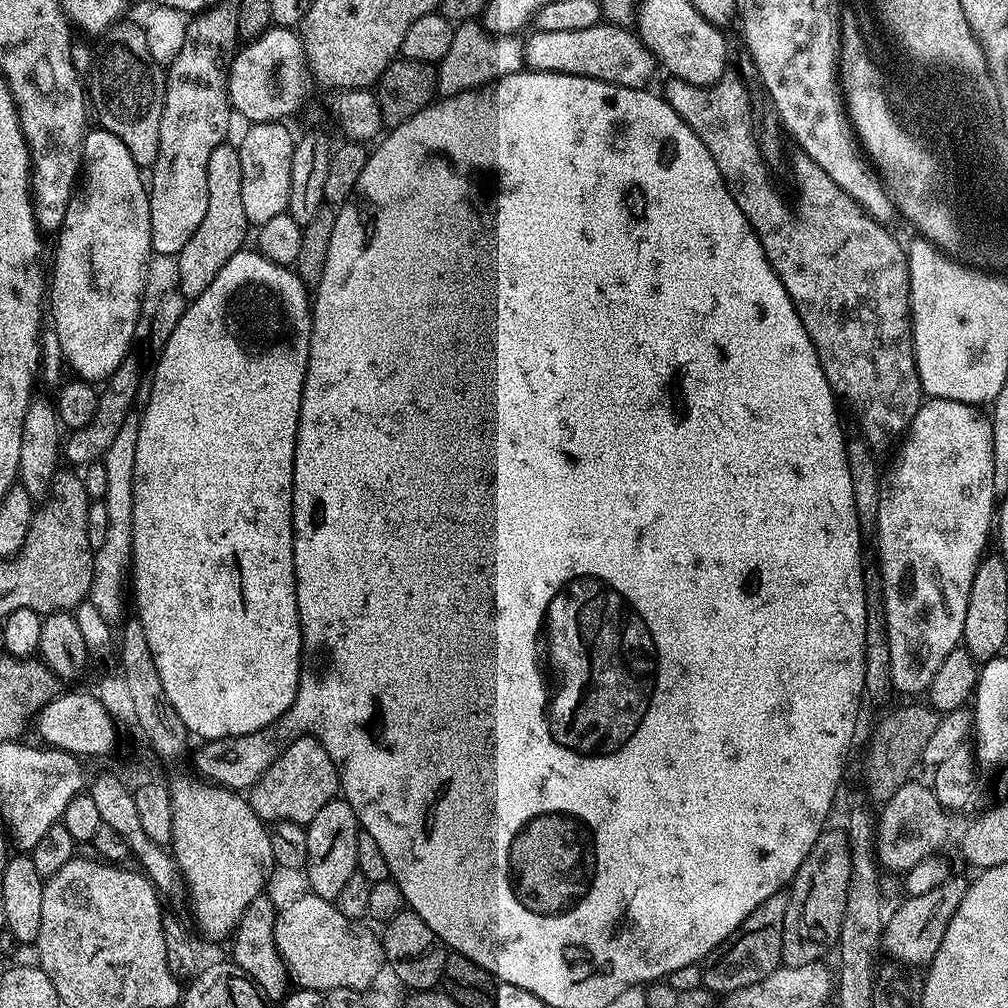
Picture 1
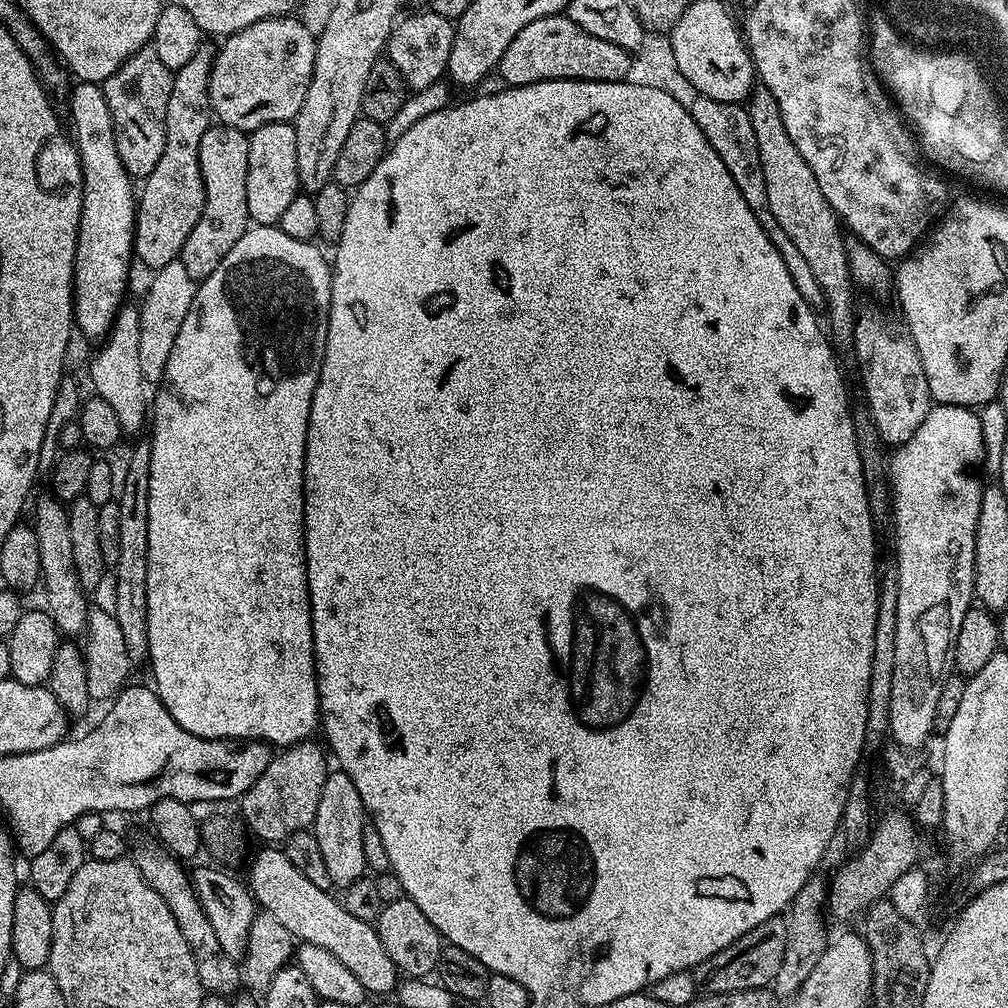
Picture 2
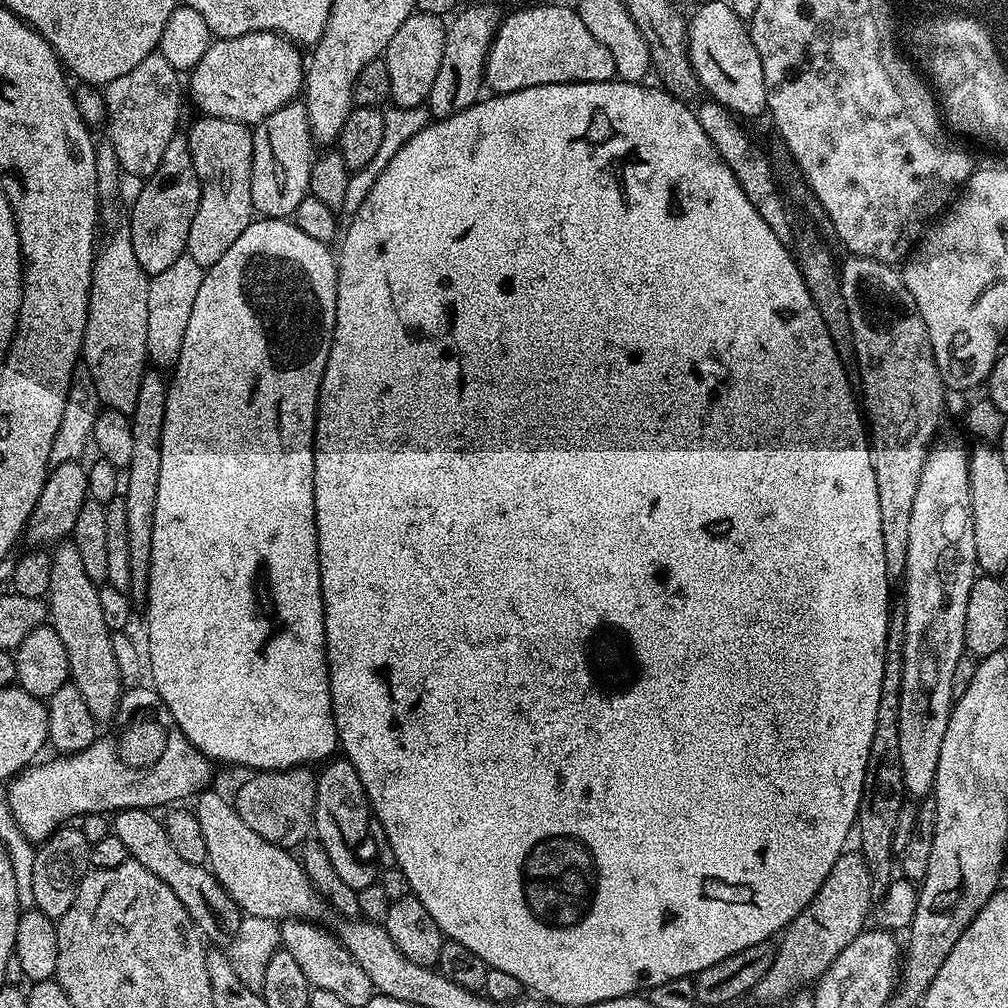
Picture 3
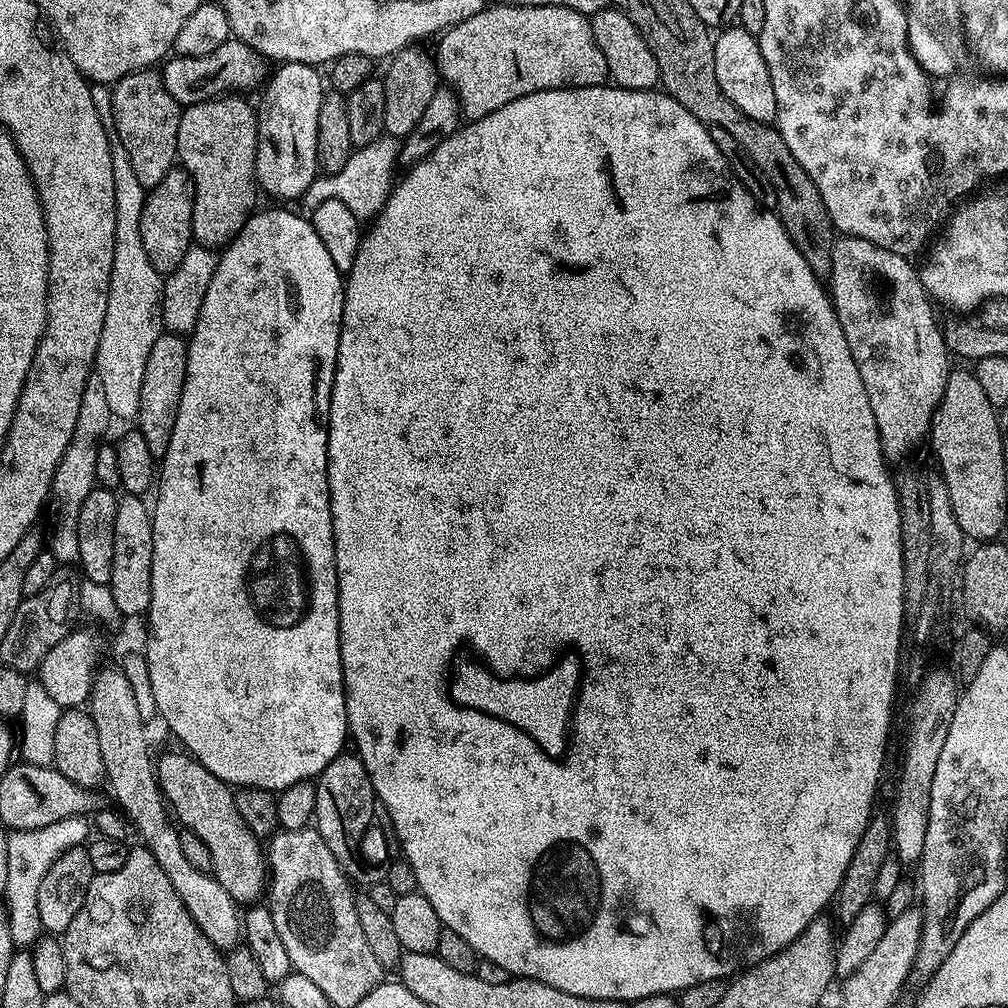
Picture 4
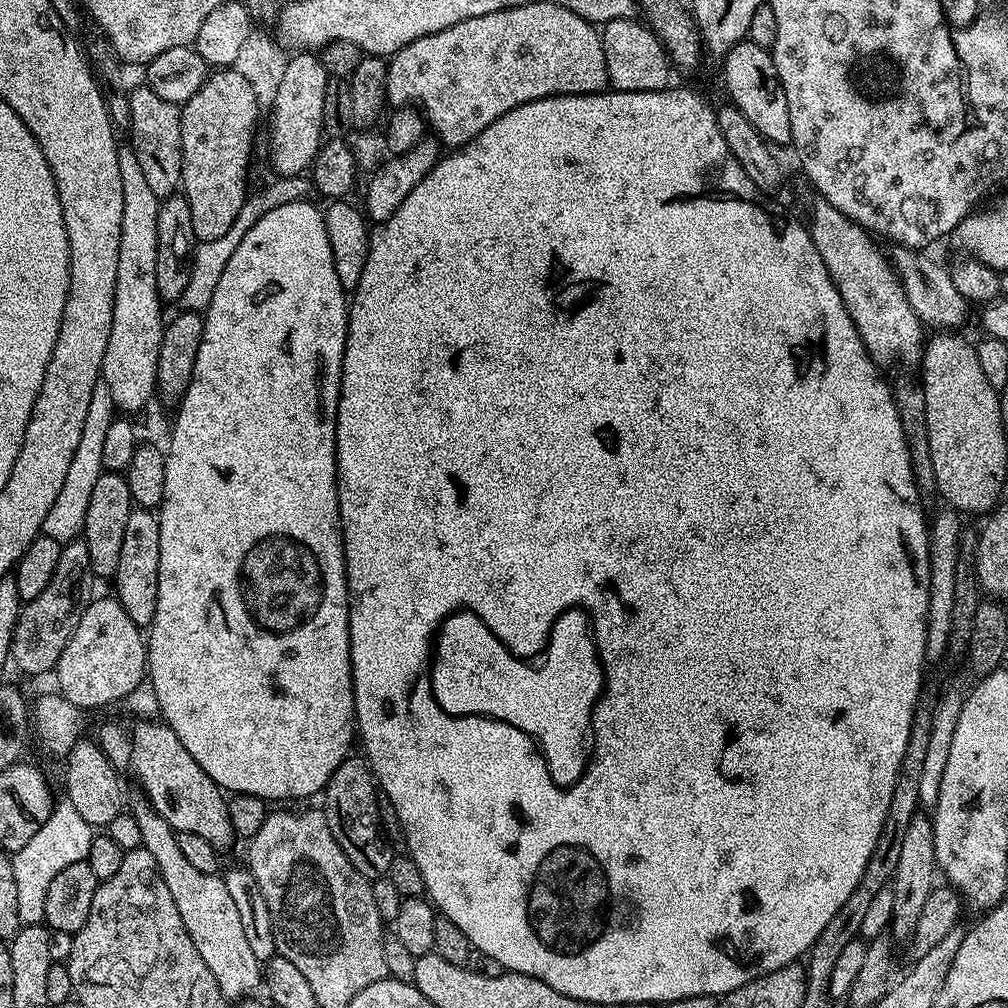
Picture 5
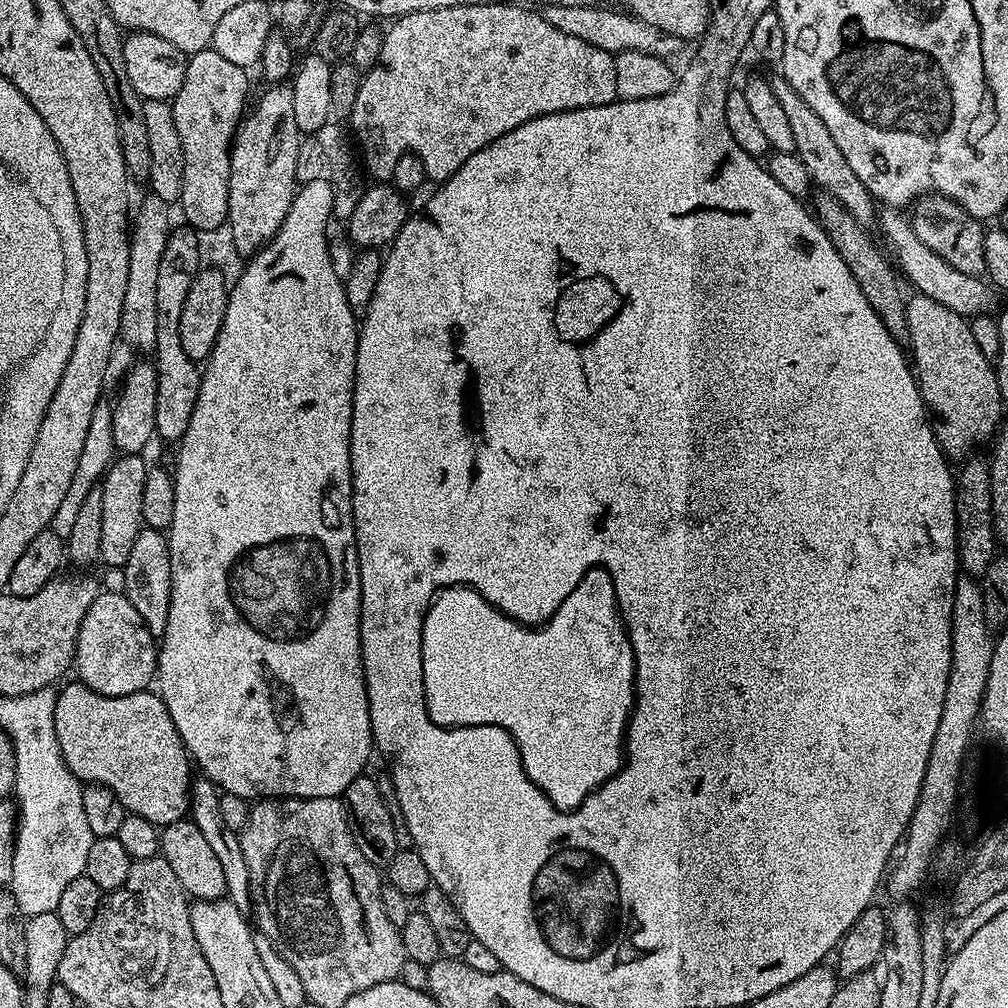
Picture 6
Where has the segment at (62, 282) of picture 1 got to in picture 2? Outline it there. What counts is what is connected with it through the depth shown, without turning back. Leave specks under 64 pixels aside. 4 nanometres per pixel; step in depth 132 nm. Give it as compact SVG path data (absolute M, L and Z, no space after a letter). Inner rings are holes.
M73 83L68 112L72 115L72 128L76 131L75 151L80 153L80 172L84 175L84 197L80 207L80 229L76 232L76 275L72 277L74 289L74 324L84 336L107 336L116 320L116 313L125 303L124 291L128 288L128 267L134 264L134 230L136 229L137 193L132 192L133 177L118 158L116 132L112 128L110 106L99 84Z

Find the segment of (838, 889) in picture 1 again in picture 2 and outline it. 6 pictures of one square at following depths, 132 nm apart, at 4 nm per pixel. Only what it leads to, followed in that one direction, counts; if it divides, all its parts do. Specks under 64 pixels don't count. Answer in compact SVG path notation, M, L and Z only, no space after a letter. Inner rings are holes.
M813 876L803 884L802 890L795 895L788 910L787 950L783 955L783 963L779 966L778 974L772 983L772 991L775 999L785 1004L795 999L797 991L802 983L810 976L814 966L828 945L826 938L827 883L821 881L818 876Z

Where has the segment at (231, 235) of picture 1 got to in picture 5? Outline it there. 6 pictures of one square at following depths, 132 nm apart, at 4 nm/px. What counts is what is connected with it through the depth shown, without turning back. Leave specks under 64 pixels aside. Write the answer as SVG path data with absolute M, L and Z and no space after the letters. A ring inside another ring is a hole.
M224 66L213 71L203 86L194 93L180 110L182 122L182 195L190 202L190 222L194 222L194 234L197 241L212 241L222 238L230 226L234 226L234 218L238 218L238 210L242 210L242 202L250 195L248 188L248 167L252 164L252 143L256 140L256 119L262 113L262 107L255 100L253 87L246 82L242 74L238 74L232 66Z

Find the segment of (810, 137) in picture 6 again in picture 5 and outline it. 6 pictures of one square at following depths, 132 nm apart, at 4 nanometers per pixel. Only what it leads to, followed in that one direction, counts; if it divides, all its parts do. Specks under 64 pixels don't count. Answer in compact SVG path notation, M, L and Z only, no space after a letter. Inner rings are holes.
M897 247L896 253L891 253L890 263L900 277L900 285L906 294L906 302L918 314L920 323L932 330L960 330L968 320L969 301L965 300L952 281L951 271L943 268L936 260L924 256L923 251L914 248Z

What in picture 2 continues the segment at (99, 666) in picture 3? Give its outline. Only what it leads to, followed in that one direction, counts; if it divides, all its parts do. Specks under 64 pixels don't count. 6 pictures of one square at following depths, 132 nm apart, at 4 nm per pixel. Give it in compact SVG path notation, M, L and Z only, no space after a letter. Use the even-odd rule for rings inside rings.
M47 494L36 504L36 520L34 527L38 538L38 554L40 555L40 579L44 596L48 599L46 611L48 617L56 623L56 631L68 638L76 638L85 631L90 609L90 600L80 583L80 575L76 573L73 542L70 538L70 522L68 508L55 495Z

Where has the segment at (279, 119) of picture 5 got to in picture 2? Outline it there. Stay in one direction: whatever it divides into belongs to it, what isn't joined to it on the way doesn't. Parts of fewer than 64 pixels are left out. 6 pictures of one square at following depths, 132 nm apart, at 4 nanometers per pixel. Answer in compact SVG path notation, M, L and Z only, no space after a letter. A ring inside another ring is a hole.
M288 122L263 124L248 136L248 173L246 174L246 206L256 224L275 225L286 206L301 191L298 178L298 146L296 129Z

